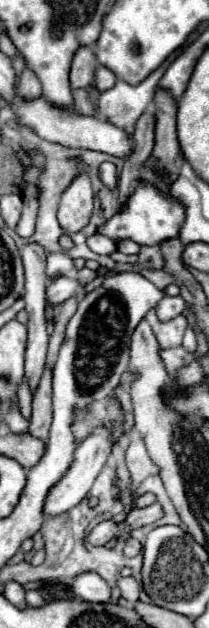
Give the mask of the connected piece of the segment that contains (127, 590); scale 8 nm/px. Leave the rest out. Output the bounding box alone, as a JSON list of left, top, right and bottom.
[117,577,139,603]

